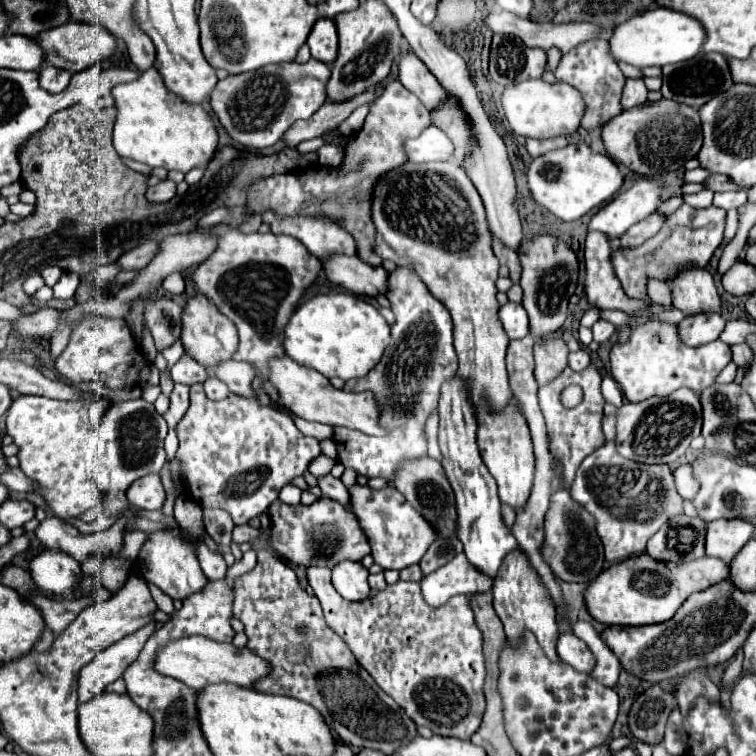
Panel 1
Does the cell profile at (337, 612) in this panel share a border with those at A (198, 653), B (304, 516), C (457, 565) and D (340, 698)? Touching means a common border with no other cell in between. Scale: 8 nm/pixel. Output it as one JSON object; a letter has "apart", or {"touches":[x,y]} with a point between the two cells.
{"A":"apart","B":{"touches":[319,565]},"C":{"touches":[439,605]},"D":{"touches":[360,663]}}

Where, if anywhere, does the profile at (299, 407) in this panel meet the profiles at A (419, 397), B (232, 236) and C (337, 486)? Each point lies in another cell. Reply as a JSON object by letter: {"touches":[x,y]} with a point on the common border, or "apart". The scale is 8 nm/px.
{"A":{"touches":[376,403]},"B":{"touches":[269,359]},"C":"apart"}

